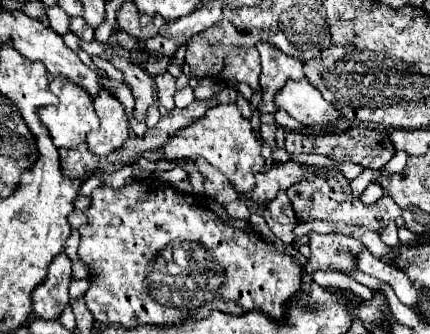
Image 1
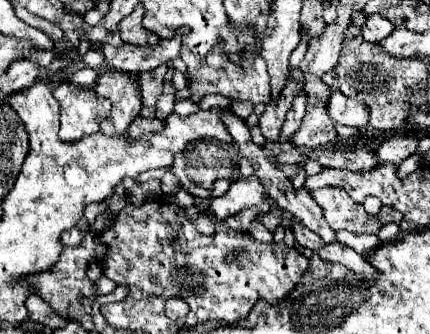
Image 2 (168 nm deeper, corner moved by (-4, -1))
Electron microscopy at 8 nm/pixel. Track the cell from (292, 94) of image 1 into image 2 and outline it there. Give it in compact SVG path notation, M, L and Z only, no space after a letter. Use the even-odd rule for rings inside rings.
M330 91L326 111L334 123L350 125L350 127L366 127L368 125L368 109L360 101L352 101L344 97L340 91Z

